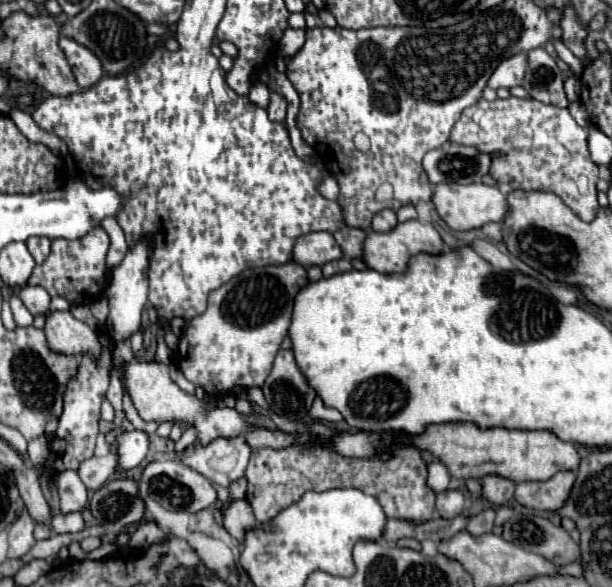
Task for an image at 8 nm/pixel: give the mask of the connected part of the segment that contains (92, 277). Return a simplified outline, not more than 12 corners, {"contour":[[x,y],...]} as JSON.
{"contour":[[109,235],[53,239],[29,285],[89,305],[107,285]]}

